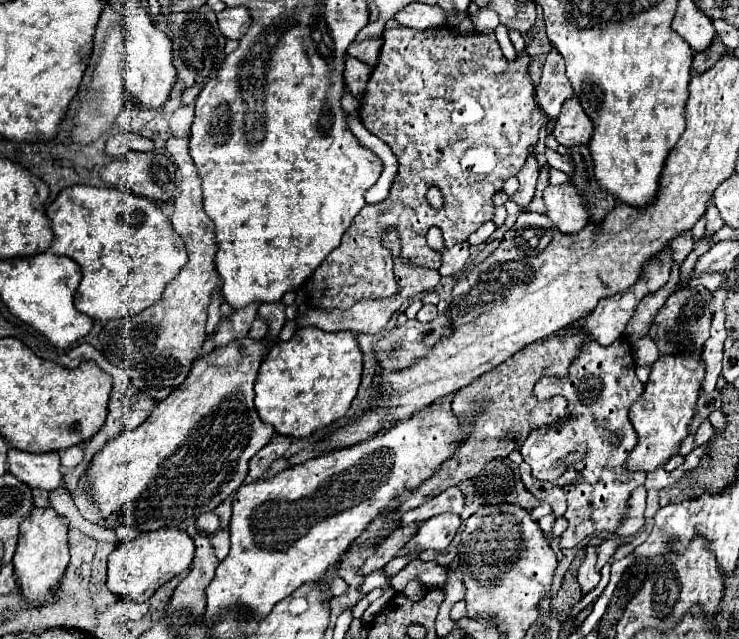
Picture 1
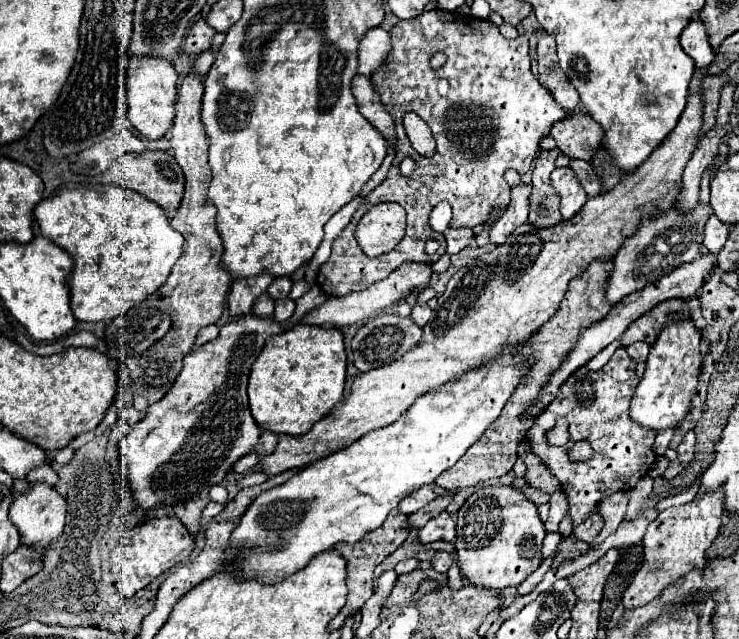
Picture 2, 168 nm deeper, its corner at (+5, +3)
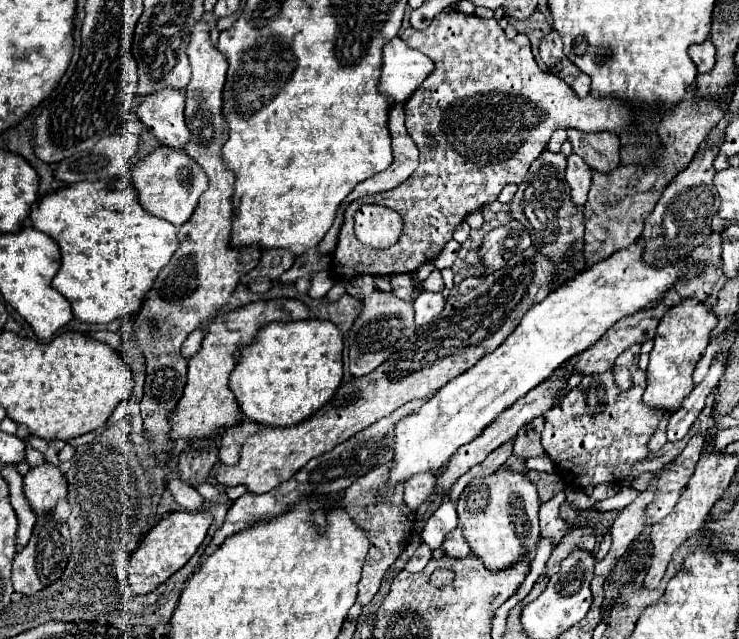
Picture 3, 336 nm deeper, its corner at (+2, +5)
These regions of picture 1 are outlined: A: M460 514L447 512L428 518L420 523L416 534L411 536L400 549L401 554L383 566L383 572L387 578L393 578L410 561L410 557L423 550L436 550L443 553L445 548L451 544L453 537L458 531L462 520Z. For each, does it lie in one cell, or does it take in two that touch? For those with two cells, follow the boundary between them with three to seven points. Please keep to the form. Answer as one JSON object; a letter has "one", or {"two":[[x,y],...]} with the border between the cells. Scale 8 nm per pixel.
{"A":"one"}

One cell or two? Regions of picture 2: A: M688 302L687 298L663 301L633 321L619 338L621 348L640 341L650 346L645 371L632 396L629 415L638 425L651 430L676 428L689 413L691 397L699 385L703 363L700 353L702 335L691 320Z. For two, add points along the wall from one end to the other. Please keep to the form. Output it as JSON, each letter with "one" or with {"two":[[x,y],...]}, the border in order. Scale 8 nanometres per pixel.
{"A":{"two":[[690,320],[686,318],[682,321],[670,322],[664,326],[657,333],[650,347]]}}

